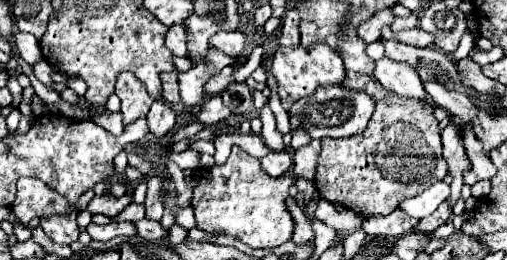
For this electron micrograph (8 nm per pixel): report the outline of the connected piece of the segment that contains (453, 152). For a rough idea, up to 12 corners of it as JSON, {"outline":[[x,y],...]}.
{"outline":[[458,125],[442,129],[444,159],[452,173],[453,207],[464,185],[462,173],[472,167]]}

